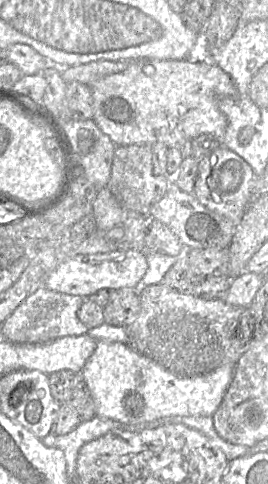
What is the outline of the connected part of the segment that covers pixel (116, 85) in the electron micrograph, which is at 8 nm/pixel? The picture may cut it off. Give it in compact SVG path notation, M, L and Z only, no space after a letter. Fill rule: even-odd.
M197 51L181 60L139 58L123 71L107 75L90 85L93 120L117 145L154 144L162 142L171 147L179 142L193 140L201 134L222 140L227 129L227 118L218 107L219 100L235 96L237 88L231 76L209 58Z

